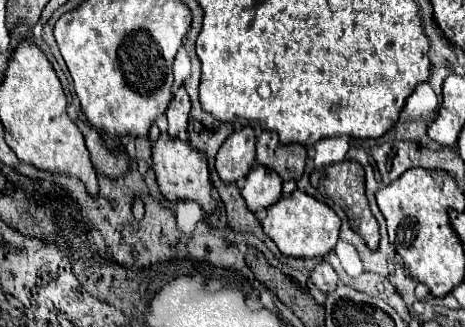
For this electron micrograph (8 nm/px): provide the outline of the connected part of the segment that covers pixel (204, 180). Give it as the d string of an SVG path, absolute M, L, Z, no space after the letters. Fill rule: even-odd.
M162 133L152 145L152 161L154 161L154 171L156 171L160 191L168 201L172 203L174 201L194 201L202 207L206 215L212 215L216 211L218 203L210 195L212 191L210 171L206 165L206 157L200 151L196 151L194 147L190 147L188 143L180 139L170 139L166 133Z

